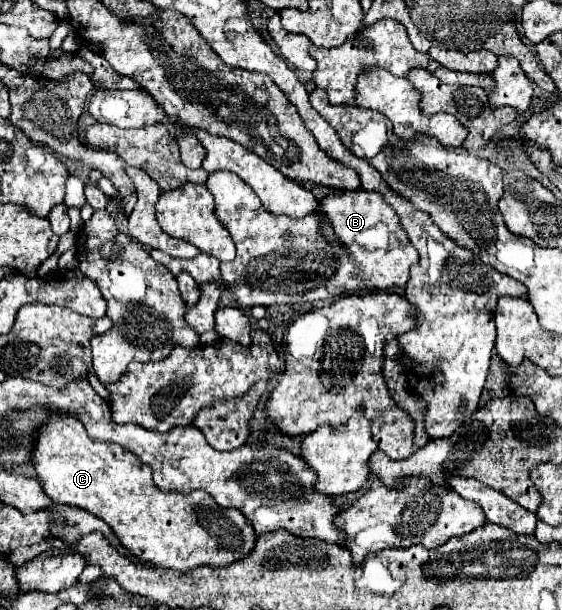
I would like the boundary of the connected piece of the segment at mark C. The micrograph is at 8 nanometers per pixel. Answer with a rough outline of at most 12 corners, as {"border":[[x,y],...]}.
{"border":[[54,415],[34,465],[52,501],[144,563],[222,569],[258,535],[204,491]]}

